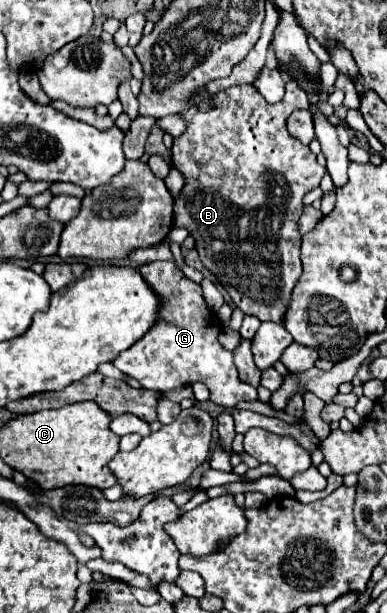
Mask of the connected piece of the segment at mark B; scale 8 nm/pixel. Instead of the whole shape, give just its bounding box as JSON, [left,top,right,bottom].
[172,77,326,323]

